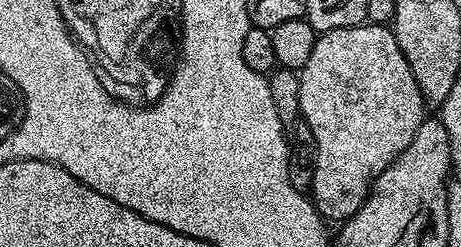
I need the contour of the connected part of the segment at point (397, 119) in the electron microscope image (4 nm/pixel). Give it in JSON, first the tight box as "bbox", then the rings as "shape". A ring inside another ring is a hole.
{"bbox":[299,23,427,223],"shape":[[[362,23],[320,34],[315,47],[311,47],[311,59],[307,59],[299,76],[301,117],[311,127],[311,135],[315,135],[311,200],[326,222],[344,223],[363,207],[373,180],[415,139],[415,131],[419,131],[427,116],[427,106],[395,33],[383,25]]]}

